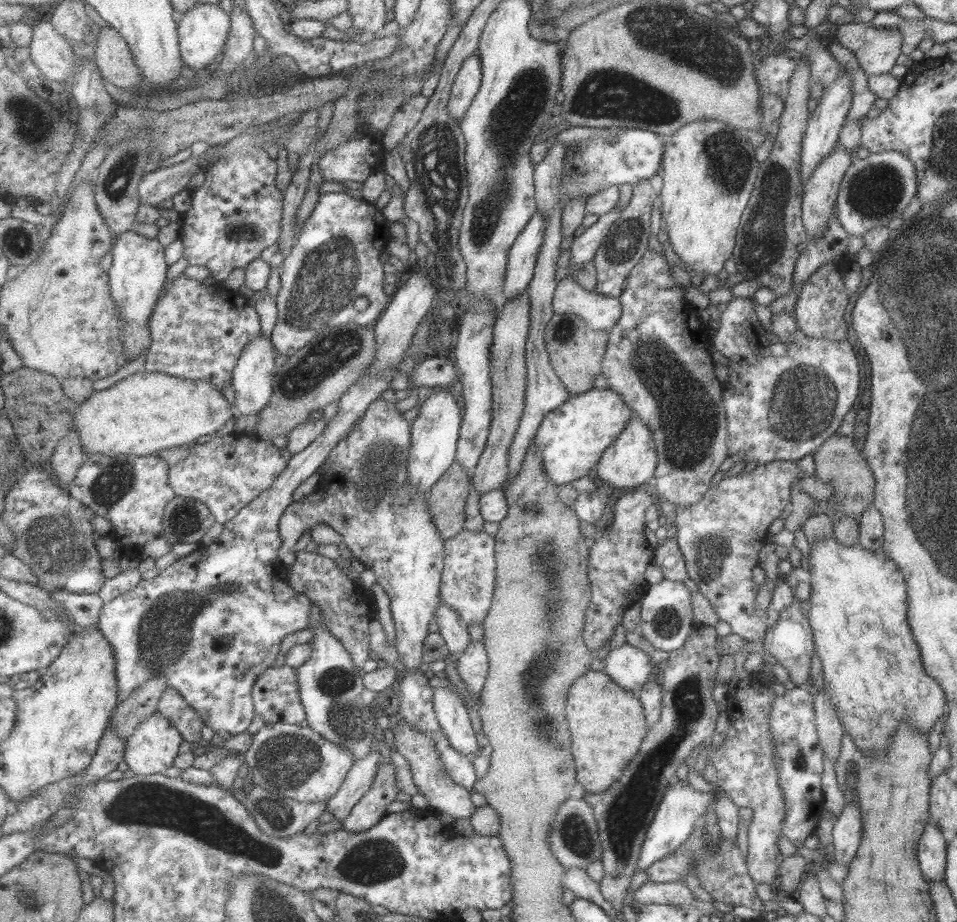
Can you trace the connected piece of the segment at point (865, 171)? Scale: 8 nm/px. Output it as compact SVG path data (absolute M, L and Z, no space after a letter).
M896 150L871 153L866 158L854 159L844 174L835 204L836 215L849 235L864 236L868 230L876 226L888 226L890 220L898 218L917 195L916 192L916 169L906 155Z

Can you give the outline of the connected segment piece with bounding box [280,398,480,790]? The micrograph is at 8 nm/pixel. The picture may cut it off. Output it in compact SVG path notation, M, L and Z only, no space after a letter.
M383 398L370 405L367 413L362 417L347 438L345 438L331 454L330 459L321 469L319 486L315 492L325 492L323 501L296 501L287 512L281 523L281 534L284 537L284 545L280 552L282 561L292 568L297 562L298 542L304 536L304 532L314 529L317 524L325 523L344 537L344 542L352 551L352 555L360 558L363 563L372 569L377 577L377 582L383 586L392 597L392 608L397 623L397 645L401 652L401 659L408 668L401 682L400 715L408 720L416 730L428 734L436 740L438 750L442 752L442 763L446 766L450 777L454 782L473 789L478 778L477 767L474 758L466 756L451 742L449 734L442 726L434 696L436 688L430 684L430 678L426 671L422 672L420 666L424 664L424 646L430 636L430 626L437 619L438 608L442 607L443 575L447 566L446 540L433 520L429 496L422 497L420 492L411 484L410 457L412 457L413 423L408 422L404 413L398 410L396 402L388 402Z

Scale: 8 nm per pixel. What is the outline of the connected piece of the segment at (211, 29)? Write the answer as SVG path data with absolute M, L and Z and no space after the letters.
M202 4L190 10L179 22L181 31L181 50L184 62L198 75L214 65L214 60L225 53L233 30L233 19L230 13L219 4Z

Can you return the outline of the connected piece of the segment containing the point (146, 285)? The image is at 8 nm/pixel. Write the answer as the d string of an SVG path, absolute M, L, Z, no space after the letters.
M128 230L116 240L113 254L115 262L110 264L108 272L111 276L114 300L122 308L124 332L126 332L123 346L126 348L128 358L136 360L142 352L146 352L154 344L151 321L161 300L160 295L167 288L168 268L170 268L170 263L167 261L167 247L163 246L158 238L147 238L134 230Z

